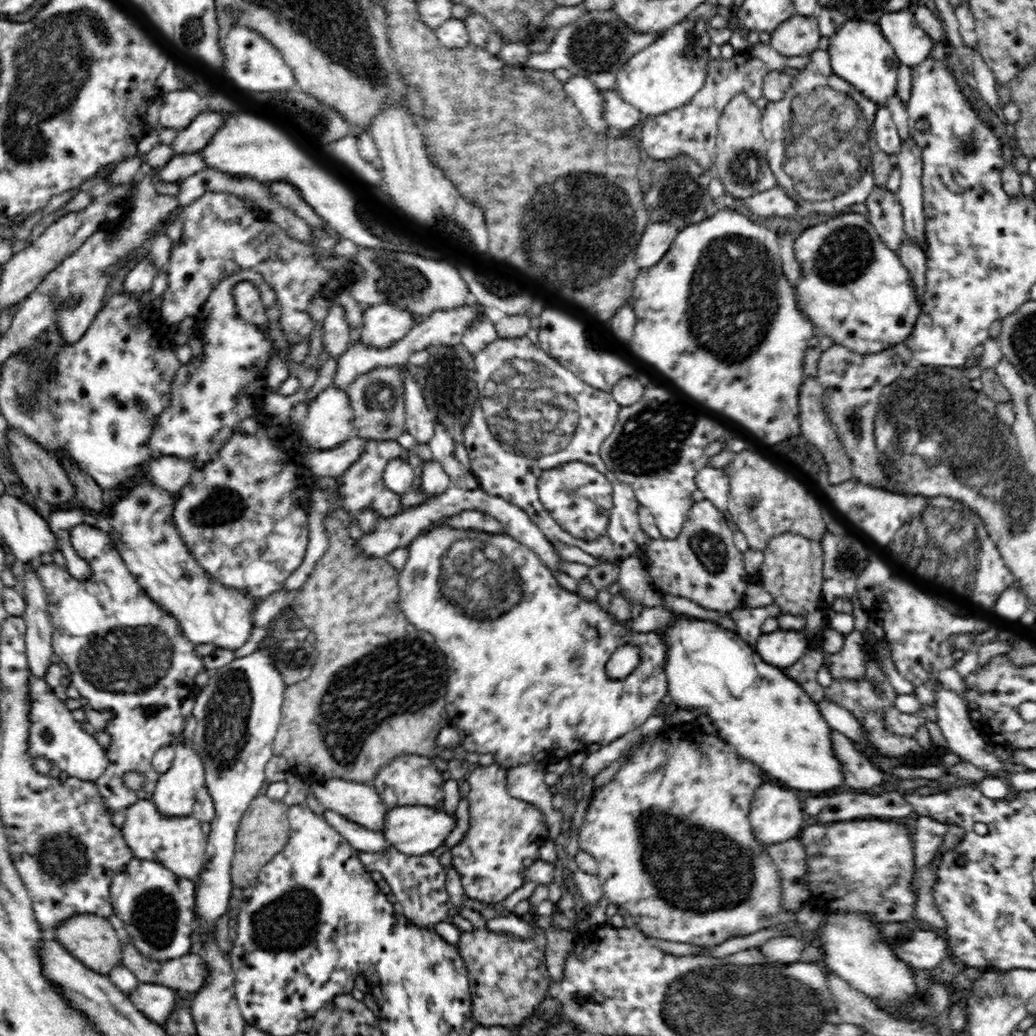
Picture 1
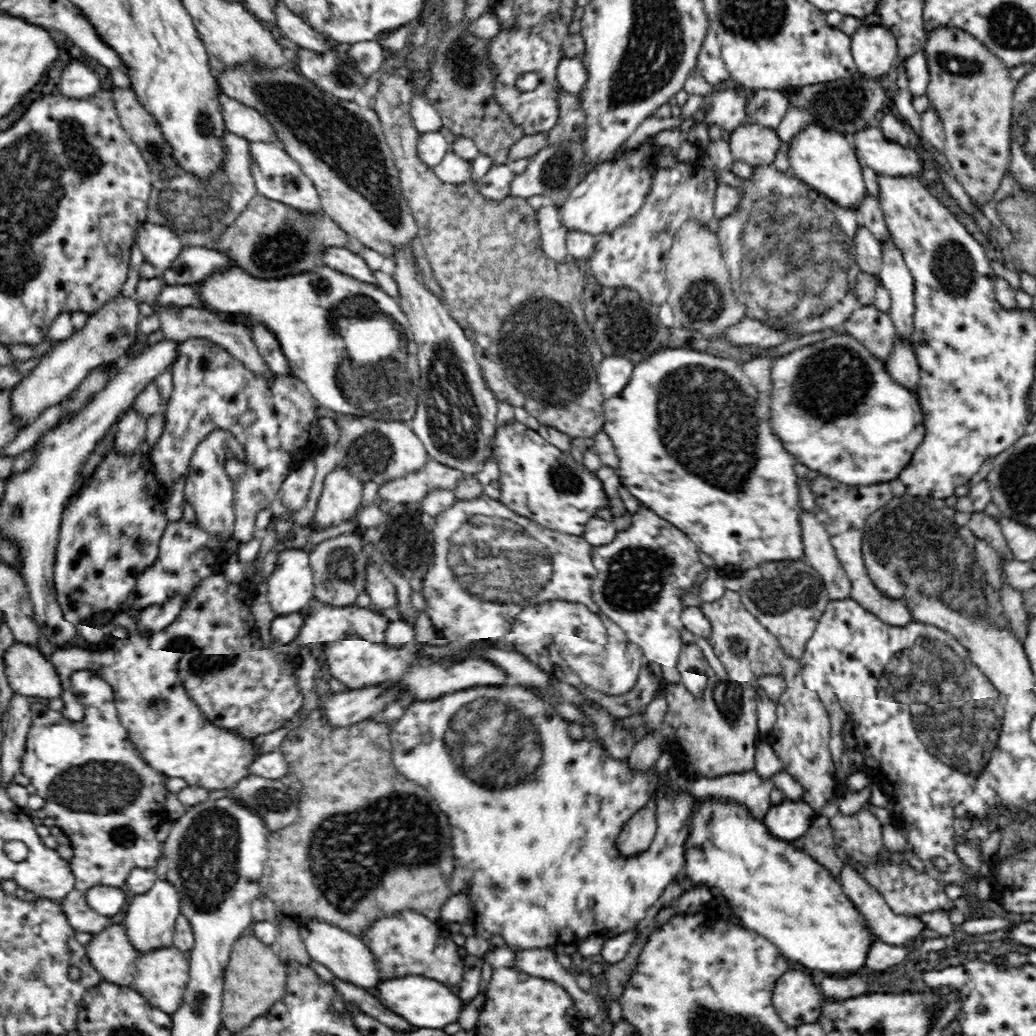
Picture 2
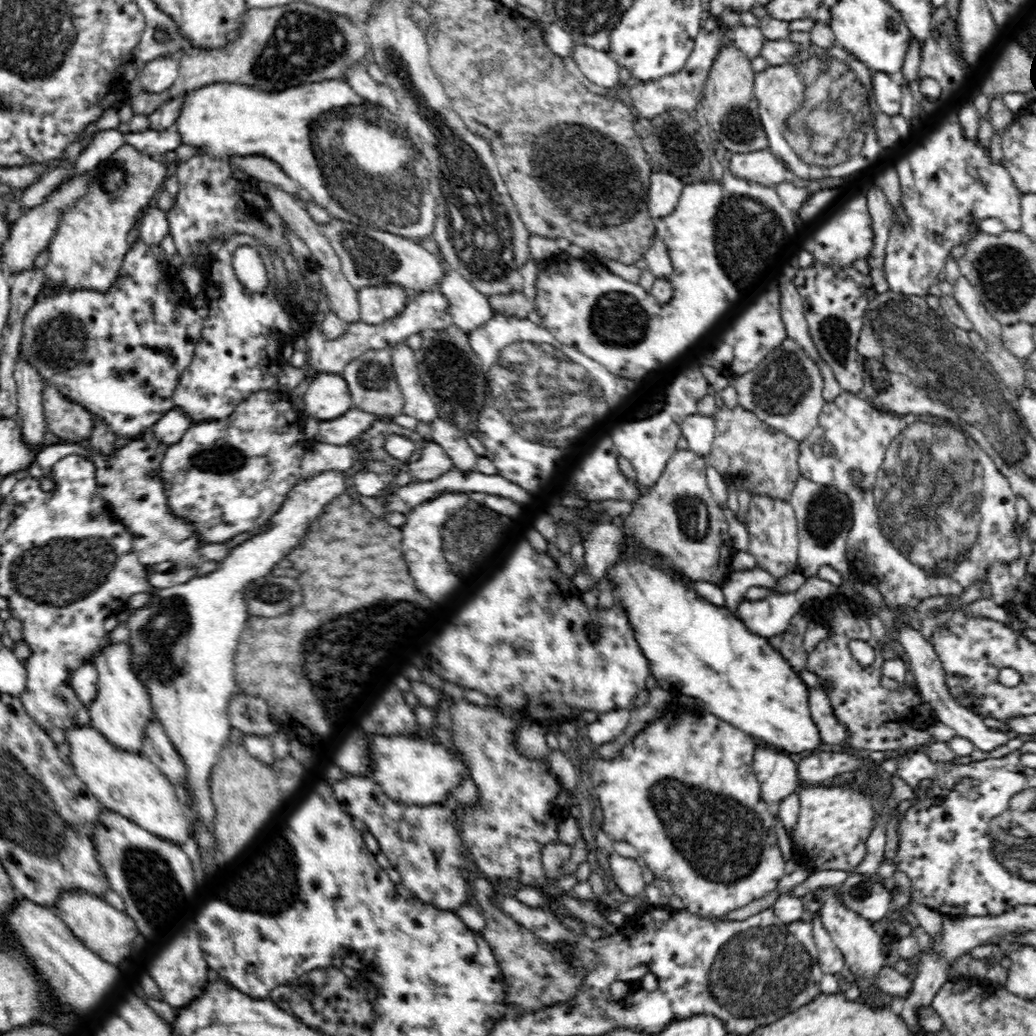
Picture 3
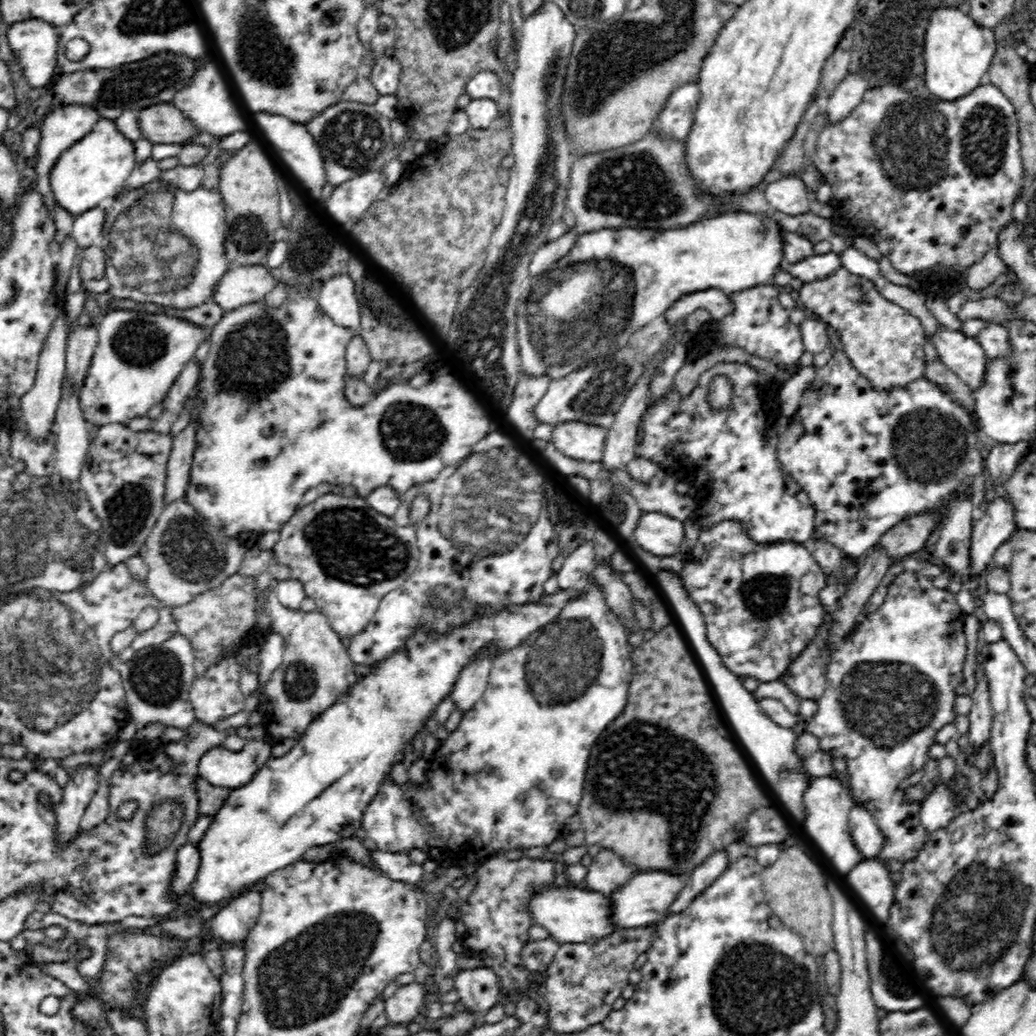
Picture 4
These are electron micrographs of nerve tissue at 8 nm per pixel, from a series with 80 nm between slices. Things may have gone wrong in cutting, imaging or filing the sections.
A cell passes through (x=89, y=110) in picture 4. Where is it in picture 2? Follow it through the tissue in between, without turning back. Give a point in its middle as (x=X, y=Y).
(x=873, y=148)

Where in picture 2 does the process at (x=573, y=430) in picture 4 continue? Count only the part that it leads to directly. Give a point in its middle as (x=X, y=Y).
(x=342, y=495)

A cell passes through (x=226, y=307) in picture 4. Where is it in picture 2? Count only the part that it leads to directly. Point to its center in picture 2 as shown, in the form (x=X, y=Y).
(x=752, y=331)

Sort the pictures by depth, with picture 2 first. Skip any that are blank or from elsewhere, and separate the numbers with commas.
2, 1, 3, 4

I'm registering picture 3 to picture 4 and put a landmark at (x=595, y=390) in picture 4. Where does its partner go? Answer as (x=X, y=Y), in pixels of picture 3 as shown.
(x=362, y=244)

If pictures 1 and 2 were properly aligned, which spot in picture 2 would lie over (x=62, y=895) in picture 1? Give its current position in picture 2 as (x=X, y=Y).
(x=31, y=1015)

